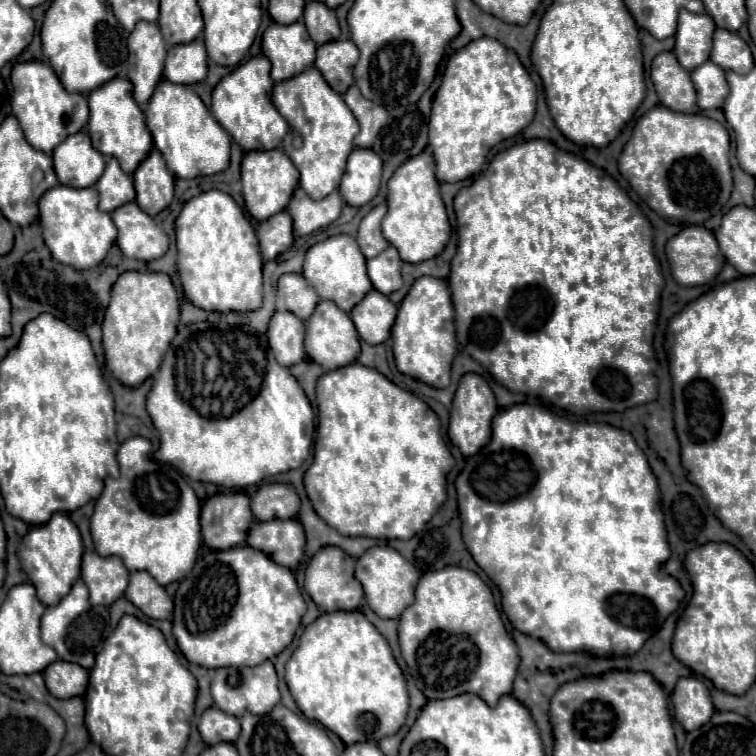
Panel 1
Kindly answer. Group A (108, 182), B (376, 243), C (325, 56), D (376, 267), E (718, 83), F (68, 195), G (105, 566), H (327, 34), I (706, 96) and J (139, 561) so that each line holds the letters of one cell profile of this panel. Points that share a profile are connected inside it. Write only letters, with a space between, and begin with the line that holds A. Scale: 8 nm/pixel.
A
B
C
D
E I
F
G
H
J

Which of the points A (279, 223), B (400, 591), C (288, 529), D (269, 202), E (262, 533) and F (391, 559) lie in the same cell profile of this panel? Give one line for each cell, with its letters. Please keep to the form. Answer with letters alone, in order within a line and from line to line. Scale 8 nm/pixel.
A
B F
C E
D

